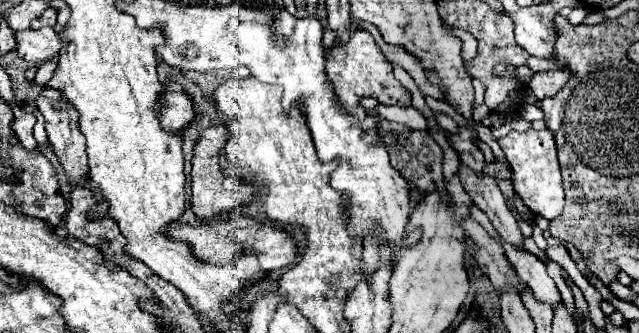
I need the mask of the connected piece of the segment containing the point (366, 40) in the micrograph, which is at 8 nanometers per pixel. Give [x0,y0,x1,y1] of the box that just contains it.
[326,29,410,109]

